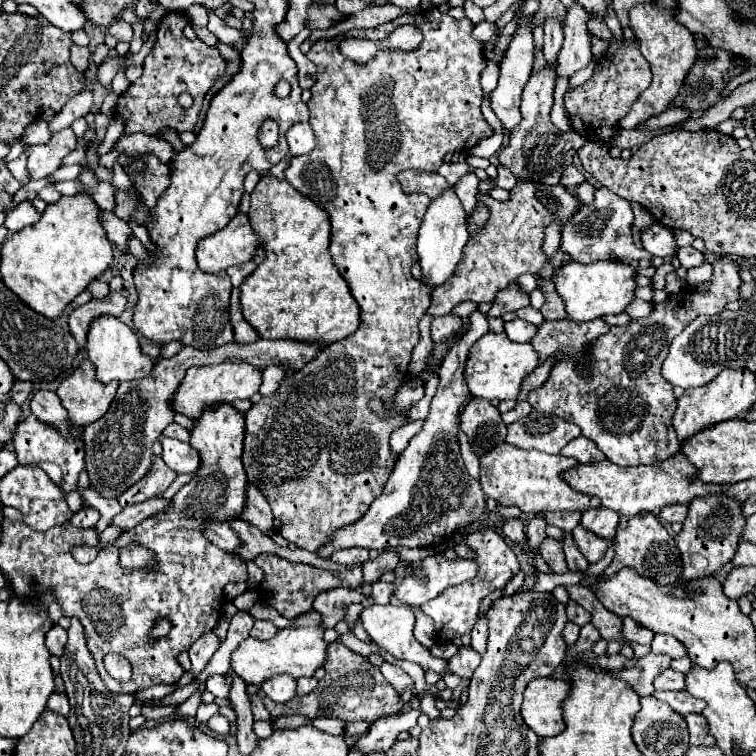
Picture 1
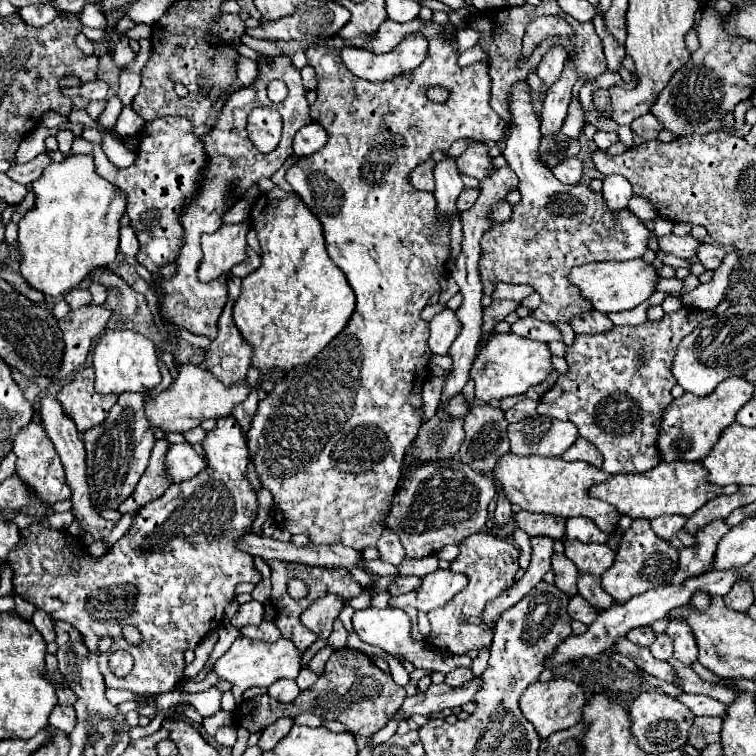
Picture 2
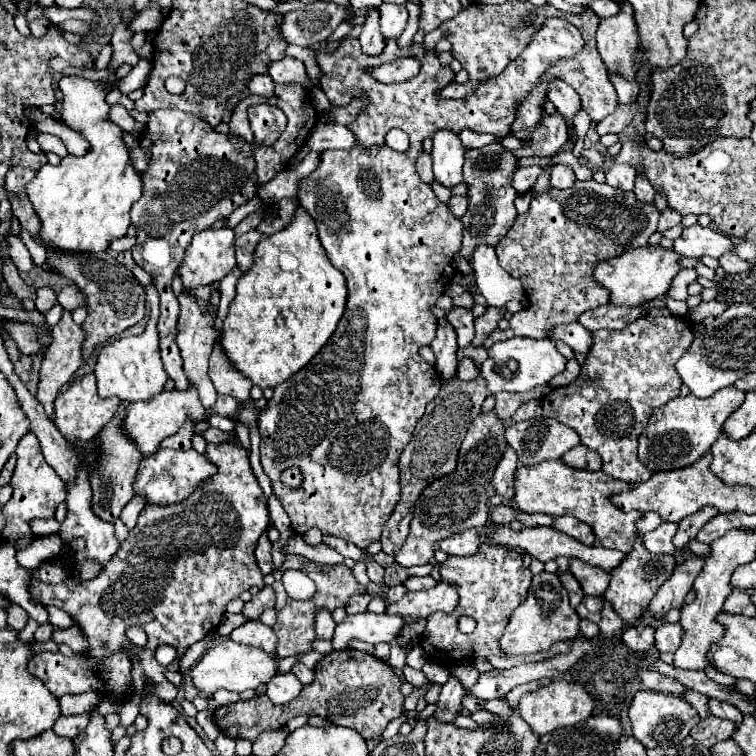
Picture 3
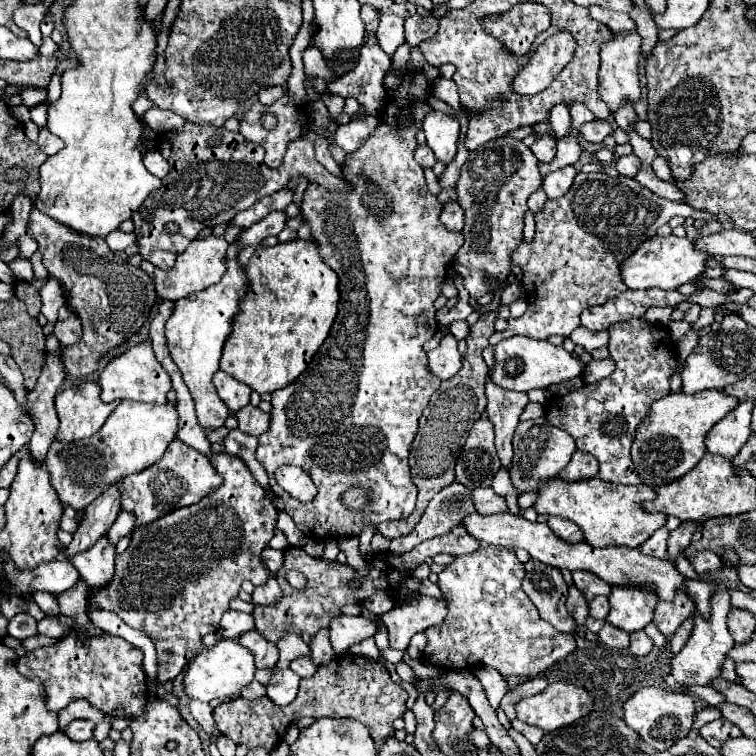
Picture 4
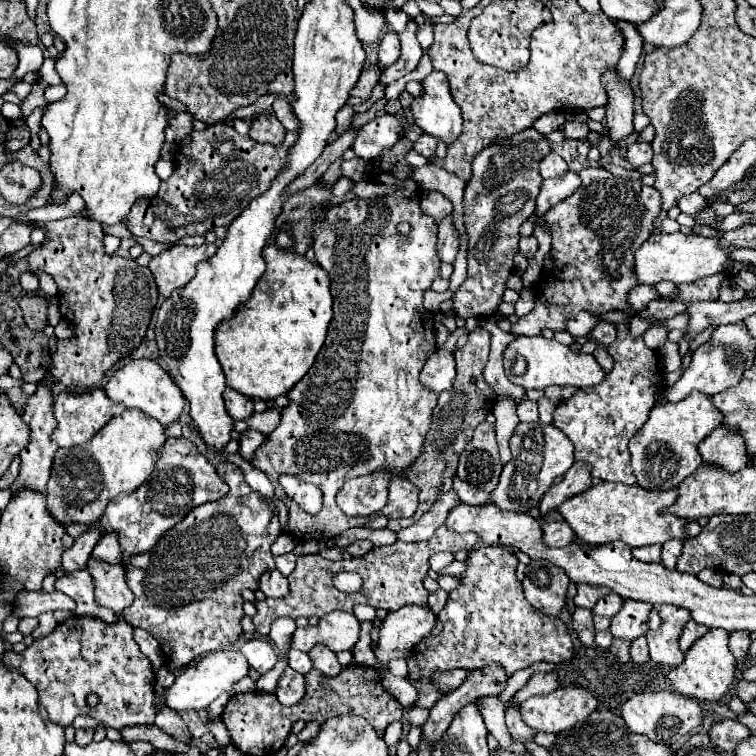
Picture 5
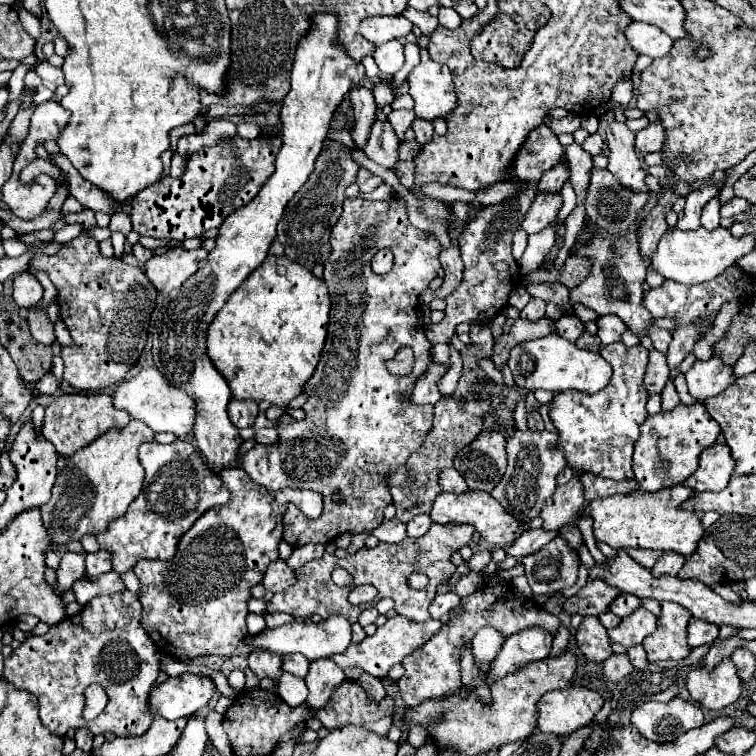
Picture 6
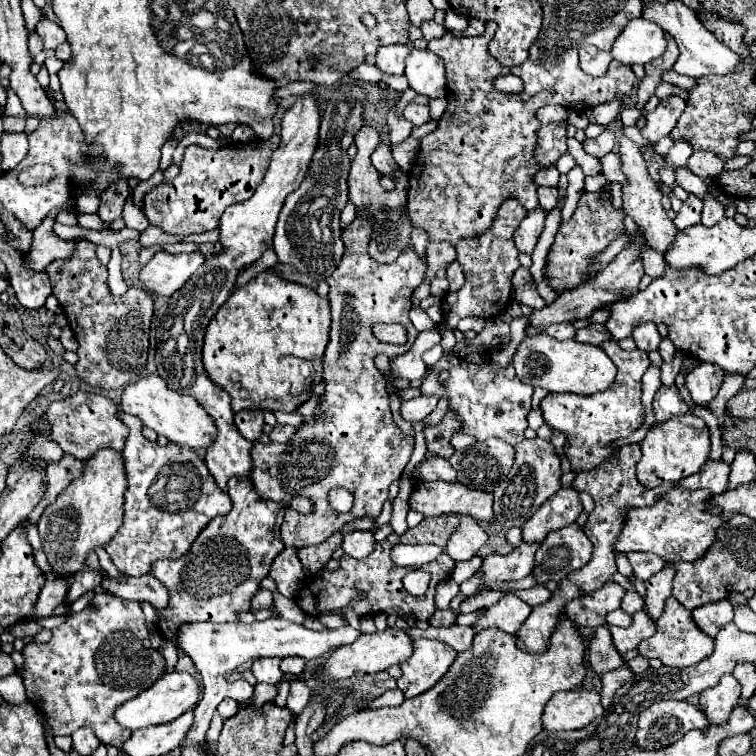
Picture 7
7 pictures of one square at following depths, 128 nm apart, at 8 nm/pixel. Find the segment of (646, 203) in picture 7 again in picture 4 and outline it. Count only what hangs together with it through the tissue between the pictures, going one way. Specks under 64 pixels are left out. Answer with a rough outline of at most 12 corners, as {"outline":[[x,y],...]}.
{"outline":[[638,32],[604,44],[598,94],[616,114],[640,98]]}

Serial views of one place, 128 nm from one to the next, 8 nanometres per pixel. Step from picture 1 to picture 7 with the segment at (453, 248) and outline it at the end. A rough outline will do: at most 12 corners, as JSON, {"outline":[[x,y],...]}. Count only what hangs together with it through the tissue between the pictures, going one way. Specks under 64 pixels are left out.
{"outline":[[430,50],[406,58],[410,88],[446,96],[444,62]]}

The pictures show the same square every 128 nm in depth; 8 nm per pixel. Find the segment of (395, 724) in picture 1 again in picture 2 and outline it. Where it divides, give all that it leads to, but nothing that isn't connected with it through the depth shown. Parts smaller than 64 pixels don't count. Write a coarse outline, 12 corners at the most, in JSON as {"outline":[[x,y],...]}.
{"outline":[[480,676],[460,688],[432,684],[408,696],[402,710],[408,716],[474,702],[482,688]]}

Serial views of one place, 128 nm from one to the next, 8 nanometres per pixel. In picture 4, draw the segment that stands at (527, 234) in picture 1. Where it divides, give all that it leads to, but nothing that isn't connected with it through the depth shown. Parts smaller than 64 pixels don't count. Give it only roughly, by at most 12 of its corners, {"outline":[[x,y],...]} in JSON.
{"outline":[[578,172],[512,252],[528,310],[494,332],[570,336],[626,290],[672,216],[718,218],[634,178]]}

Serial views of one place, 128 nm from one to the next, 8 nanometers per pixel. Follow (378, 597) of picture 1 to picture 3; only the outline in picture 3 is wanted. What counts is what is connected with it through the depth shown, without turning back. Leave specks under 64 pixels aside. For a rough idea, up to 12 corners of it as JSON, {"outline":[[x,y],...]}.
{"outline":[[410,576],[408,590],[430,590],[438,582],[432,576]]}

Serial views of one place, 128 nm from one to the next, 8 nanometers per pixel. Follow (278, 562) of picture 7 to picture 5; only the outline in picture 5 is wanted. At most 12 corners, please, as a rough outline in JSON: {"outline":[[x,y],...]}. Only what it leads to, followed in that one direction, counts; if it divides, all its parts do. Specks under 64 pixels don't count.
{"outline":[[276,568],[260,580],[260,590],[268,598],[288,594],[288,580]]}

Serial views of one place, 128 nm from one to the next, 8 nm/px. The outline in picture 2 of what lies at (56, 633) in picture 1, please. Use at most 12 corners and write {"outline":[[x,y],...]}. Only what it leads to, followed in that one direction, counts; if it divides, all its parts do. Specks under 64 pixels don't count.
{"outline":[[36,610],[32,624],[46,642],[54,640],[52,618]]}

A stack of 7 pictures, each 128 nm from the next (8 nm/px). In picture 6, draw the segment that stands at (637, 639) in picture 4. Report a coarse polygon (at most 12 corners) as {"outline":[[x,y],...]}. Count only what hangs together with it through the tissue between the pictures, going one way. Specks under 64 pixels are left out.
{"outline":[[642,646],[630,648],[628,658],[636,670],[646,668]]}

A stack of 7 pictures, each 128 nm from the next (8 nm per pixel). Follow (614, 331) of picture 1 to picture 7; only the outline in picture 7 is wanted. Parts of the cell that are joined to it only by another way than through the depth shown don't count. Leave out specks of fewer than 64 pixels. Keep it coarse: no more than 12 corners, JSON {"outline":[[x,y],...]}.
{"outline":[[614,340],[608,390],[548,394],[546,424],[566,434],[574,470],[596,468],[612,440],[644,422],[640,392],[648,354]]}

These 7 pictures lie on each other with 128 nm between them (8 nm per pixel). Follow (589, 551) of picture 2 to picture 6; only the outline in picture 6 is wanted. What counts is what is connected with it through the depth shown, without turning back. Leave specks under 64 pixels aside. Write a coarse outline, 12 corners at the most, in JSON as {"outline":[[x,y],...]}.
{"outline":[[590,580],[564,602],[568,614],[598,616],[620,596],[616,586]]}

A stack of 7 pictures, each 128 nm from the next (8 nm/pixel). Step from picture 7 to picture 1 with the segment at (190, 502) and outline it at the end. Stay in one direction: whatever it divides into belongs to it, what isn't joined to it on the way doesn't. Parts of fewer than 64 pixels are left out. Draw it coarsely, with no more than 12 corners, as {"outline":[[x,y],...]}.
{"outline":[[164,438],[164,462],[178,474],[200,468],[190,444]]}

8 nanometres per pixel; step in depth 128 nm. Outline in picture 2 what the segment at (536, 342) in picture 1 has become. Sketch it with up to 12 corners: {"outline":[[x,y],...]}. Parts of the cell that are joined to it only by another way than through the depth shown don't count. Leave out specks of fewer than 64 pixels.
{"outline":[[598,310],[574,316],[576,334],[600,334],[614,328]]}

